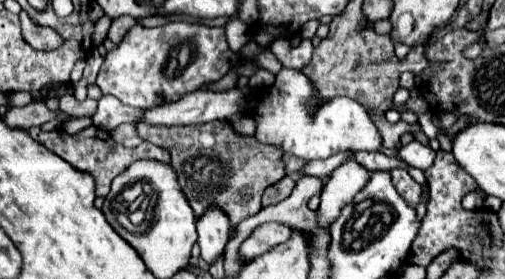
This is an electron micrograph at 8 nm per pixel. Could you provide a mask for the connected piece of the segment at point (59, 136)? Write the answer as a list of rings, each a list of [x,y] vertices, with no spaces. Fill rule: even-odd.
[[[94,125],[82,129],[76,135],[70,135],[64,129],[54,129],[50,133],[44,133],[40,127],[30,127],[28,133],[30,133],[32,139],[40,141],[46,149],[50,149],[52,153],[56,153],[64,161],[68,161],[72,167],[76,167],[80,171],[88,171],[94,177],[94,181],[96,181],[96,195],[100,195],[100,197],[108,195],[112,179],[118,173],[122,173],[122,169],[126,169],[126,165],[130,165],[132,161],[138,161],[138,159],[158,159],[158,161],[166,161],[166,163],[170,161],[170,151],[168,149],[162,149],[162,147],[146,143],[146,141],[142,145],[134,147],[134,149],[128,149],[124,145],[118,145],[110,137],[110,133],[104,133],[98,127],[94,127]]]

